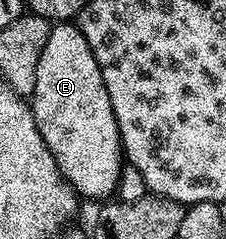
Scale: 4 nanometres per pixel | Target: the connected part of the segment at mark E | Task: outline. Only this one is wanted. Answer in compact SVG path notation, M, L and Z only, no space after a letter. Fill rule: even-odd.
M52 24L49 39L45 39L45 51L41 51L41 59L37 62L37 87L29 104L41 139L45 139L64 181L76 194L80 198L114 194L125 168L123 140L119 137L117 119L113 115L113 103L109 103L109 91L105 91L105 79L101 79L101 67L78 24Z

